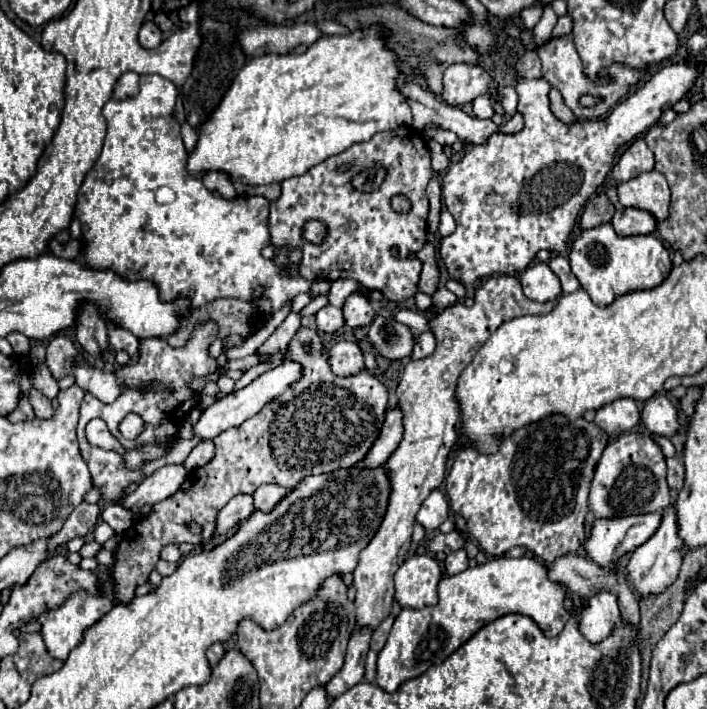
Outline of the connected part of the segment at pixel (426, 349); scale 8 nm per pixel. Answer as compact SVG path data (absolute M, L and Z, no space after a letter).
M424 332L420 336L416 336L416 346L414 346L414 354L412 358L418 360L418 358L426 358L434 352L436 348L436 340L434 340L434 334L432 332Z

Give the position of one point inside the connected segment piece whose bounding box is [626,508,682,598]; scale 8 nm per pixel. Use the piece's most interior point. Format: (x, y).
(653, 566)

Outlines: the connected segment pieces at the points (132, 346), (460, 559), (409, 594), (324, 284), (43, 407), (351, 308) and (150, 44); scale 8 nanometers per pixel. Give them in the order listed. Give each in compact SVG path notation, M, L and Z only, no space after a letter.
M108 322L108 338L110 338L110 344L114 346L114 350L126 350L132 358L138 356L138 338L132 332Z
M456 550L456 552L450 552L444 560L444 574L446 576L454 576L458 572L464 572L468 568L468 556L466 556L466 550Z
M414 554L396 570L396 600L402 608L422 610L438 602L436 586L442 578L440 566L428 554Z
M314 280L312 284L310 284L310 294L312 296L328 296L328 292L330 292L330 280Z
M36 388L30 390L30 404L32 404L32 408L34 408L34 412L36 412L38 418L50 418L50 416L54 416L52 402L42 392L38 392Z
M356 292L356 294L350 294L344 302L344 320L346 320L346 326L350 328L360 328L360 326L370 326L370 322L374 320L376 312L372 308L372 302L368 300L366 294L362 292Z
M146 20L140 30L140 44L144 48L156 48L162 42L162 32L154 20Z

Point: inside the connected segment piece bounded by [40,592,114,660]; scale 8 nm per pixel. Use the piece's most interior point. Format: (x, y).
(62, 628)

